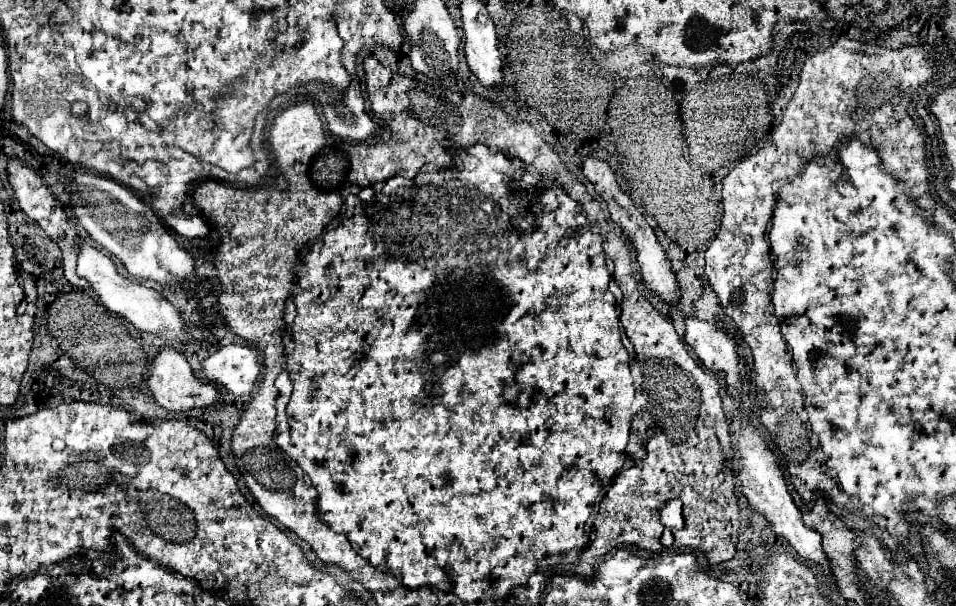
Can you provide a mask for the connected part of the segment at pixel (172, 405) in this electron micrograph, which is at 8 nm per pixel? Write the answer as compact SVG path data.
M162 348L154 360L152 360L152 366L150 366L150 378L148 378L148 388L150 392L154 394L156 402L170 410L170 412L186 412L186 410L192 410L192 408L204 408L204 406L212 406L218 402L220 394L218 394L218 388L214 388L214 384L204 384L200 382L190 364L186 362L184 354L176 352L174 348Z

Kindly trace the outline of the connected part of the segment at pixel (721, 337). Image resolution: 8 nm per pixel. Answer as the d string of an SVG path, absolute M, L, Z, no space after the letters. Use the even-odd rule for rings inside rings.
M692 316L684 318L686 322L686 344L696 352L702 364L712 372L722 372L728 384L728 394L736 400L740 398L740 372L738 356L730 336L716 328L714 324Z

